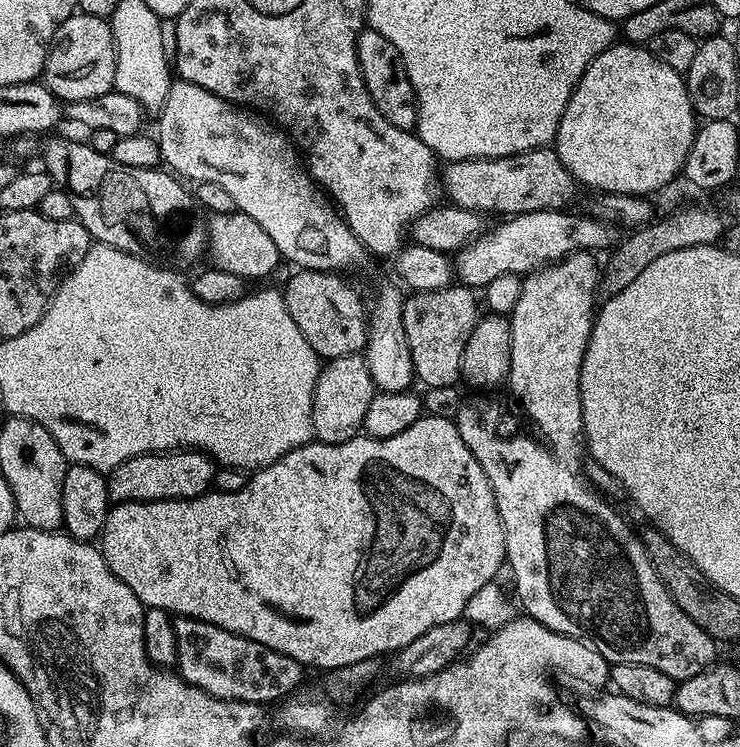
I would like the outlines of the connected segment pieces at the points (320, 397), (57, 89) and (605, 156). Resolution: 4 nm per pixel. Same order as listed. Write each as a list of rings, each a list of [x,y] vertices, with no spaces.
[[[360,352],[327,361],[318,374],[312,395],[312,434],[321,444],[341,444],[361,435],[366,410],[376,396],[376,383],[370,378],[370,366]]]
[[[75,11],[56,32],[44,63],[42,82],[61,102],[96,98],[115,89],[116,43],[109,21]]]
[[[617,42],[602,54],[598,54],[598,58],[594,58],[594,62],[590,62],[586,74],[582,74],[574,94],[568,99],[566,114],[562,114],[562,122],[556,131],[554,150],[558,154],[562,166],[566,166],[566,170],[570,170],[570,174],[576,179],[577,185],[584,187],[585,184],[588,188],[596,188],[592,190],[600,194],[617,192],[618,194],[630,194],[631,196],[648,196],[653,194],[652,192],[658,191],[659,188],[666,187],[675,176],[679,177],[683,173],[684,163],[690,154],[690,146],[696,137],[697,127],[698,117],[696,111],[692,109],[692,100],[688,97],[688,85],[685,77],[679,72],[670,70],[670,66],[666,66],[666,62],[658,62],[658,58],[655,54],[649,52],[647,47],[627,42]]]

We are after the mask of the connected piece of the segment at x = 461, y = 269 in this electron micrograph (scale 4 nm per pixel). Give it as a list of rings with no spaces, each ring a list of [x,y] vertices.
[[[553,210],[550,212],[527,212],[518,214],[511,218],[501,219],[500,224],[489,227],[480,233],[475,240],[472,240],[465,248],[461,248],[454,256],[454,276],[461,285],[473,290],[483,290],[487,284],[494,282],[498,274],[514,274],[523,277],[529,272],[535,272],[538,268],[553,262],[565,260],[570,254],[575,252],[599,253],[599,248],[611,250],[616,247],[621,239],[621,229],[615,224],[607,224],[605,220],[596,220],[590,215],[581,214],[575,216],[572,210]]]

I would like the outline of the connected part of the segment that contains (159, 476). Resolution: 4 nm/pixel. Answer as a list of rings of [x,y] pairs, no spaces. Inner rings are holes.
[[[177,450],[174,452],[147,452],[145,456],[135,456],[114,471],[107,473],[108,494],[116,502],[135,500],[193,500],[204,495],[213,487],[218,465],[207,452]]]

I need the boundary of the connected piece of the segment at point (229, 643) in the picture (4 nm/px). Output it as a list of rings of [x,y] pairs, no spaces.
[[[176,616],[174,634],[178,638],[178,658],[176,659],[178,675],[188,684],[206,690],[206,694],[216,696],[220,700],[254,702],[268,706],[271,705],[271,700],[280,702],[293,695],[301,687],[300,679],[303,678],[304,672],[306,673],[305,665],[299,664],[294,658],[283,656],[281,652],[270,650],[253,640],[247,640],[245,636],[239,636],[236,632],[222,630],[210,622],[202,622],[189,616]]]

